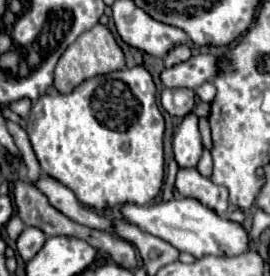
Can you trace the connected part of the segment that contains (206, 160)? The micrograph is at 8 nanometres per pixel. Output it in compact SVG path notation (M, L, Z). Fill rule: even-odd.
M203 147L203 155L201 155L199 163L197 163L197 169L199 169L199 173L201 173L201 175L209 177L209 175L211 175L211 167L213 167L213 161L211 161L211 153L209 153L209 150Z

